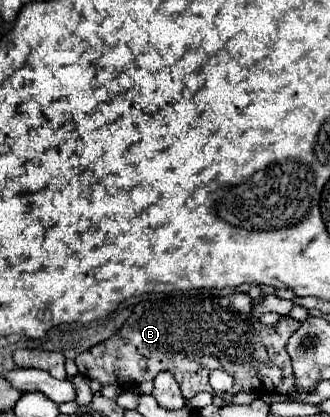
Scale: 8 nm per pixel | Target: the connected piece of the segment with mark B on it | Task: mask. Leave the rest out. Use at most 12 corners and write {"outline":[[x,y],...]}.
{"outline":[[246,293],[142,301],[80,375],[130,387],[170,371],[184,399],[224,369],[294,395],[298,321]]}

